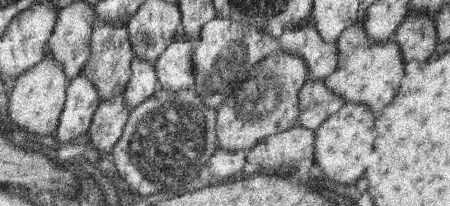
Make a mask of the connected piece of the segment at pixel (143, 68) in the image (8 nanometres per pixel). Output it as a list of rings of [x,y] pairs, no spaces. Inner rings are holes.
[[[134,57],[132,70],[132,77],[130,77],[123,94],[126,98],[126,104],[135,109],[137,106],[144,104],[161,88],[161,85],[158,74],[156,74],[156,64]]]

